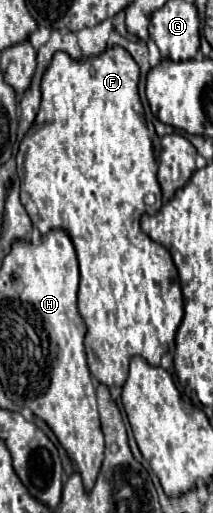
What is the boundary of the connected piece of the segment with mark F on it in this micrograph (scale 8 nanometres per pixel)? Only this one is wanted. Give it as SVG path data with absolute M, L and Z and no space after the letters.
M112 47L106 49L102 55L98 57L90 57L82 63L72 61L66 53L56 53L50 67L46 69L44 77L42 77L42 105L40 111L36 115L34 125L30 127L30 131L26 133L26 137L20 143L20 151L18 151L18 175L22 181L22 193L20 199L32 219L32 225L44 235L50 233L54 229L64 229L76 249L78 261L80 261L80 291L78 291L78 309L80 315L84 317L86 325L88 325L88 333L84 339L86 345L86 355L88 355L88 367L92 377L98 379L98 383L110 387L122 387L128 379L128 365L130 359L134 355L142 355L152 367L160 365L160 359L164 353L172 351L174 347L174 339L176 339L176 331L182 323L182 315L184 315L184 299L182 299L182 291L180 291L180 279L178 279L178 271L174 267L174 261L170 257L170 253L159 243L148 237L142 229L140 229L140 217L146 213L146 203L144 197L146 193L156 193L160 195L160 185L158 185L158 151L154 147L154 137L156 133L152 133L152 129L148 127L148 121L144 117L144 107L140 103L140 95L138 95L138 65L134 63L134 59L130 57L128 51L124 51L122 47Z

